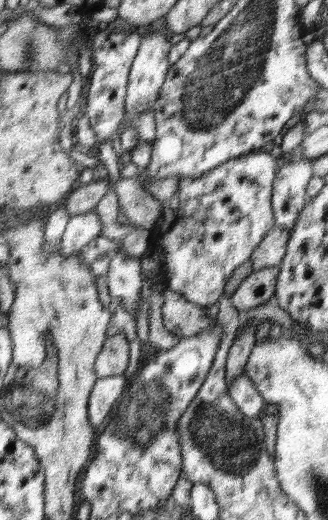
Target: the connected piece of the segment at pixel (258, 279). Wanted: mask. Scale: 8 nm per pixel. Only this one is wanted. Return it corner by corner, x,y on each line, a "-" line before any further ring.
280,266
253,270
233,293
233,307
244,314
258,305
265,305
275,294
279,271

